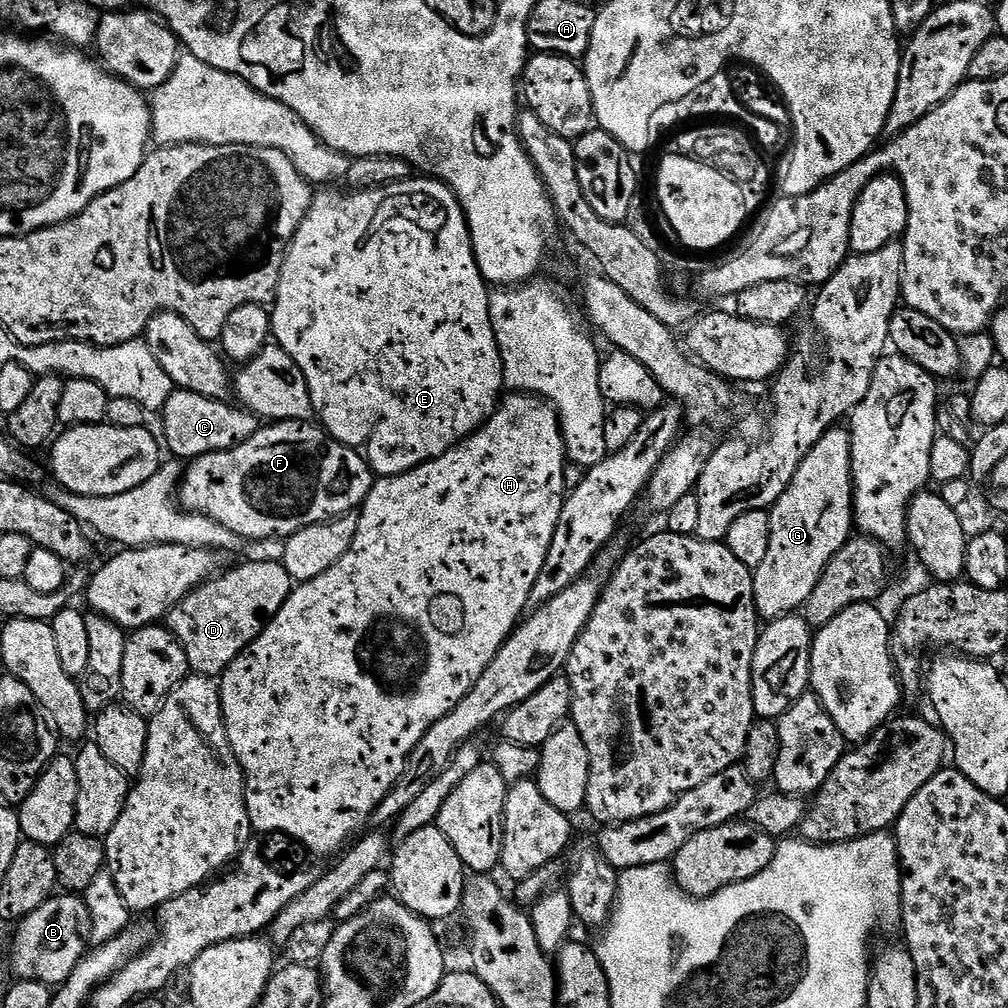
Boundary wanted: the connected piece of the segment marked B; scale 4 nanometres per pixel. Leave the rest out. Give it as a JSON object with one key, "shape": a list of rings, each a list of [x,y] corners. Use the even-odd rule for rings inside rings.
{"shape":[[[76,894],[52,895],[34,914],[19,921],[17,928],[12,940],[12,972],[13,977],[22,980],[37,980],[49,986],[64,984],[90,948],[90,910]]]}

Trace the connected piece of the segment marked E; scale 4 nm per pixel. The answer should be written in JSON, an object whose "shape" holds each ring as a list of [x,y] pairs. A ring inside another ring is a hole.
{"shape":[[[413,178],[405,180],[403,184],[387,184],[384,189],[366,188],[344,191],[345,193],[339,192],[340,190],[339,187],[328,186],[313,195],[306,218],[288,244],[280,285],[270,308],[270,332],[279,348],[286,350],[286,354],[294,358],[298,370],[302,370],[310,390],[312,411],[324,431],[338,443],[362,450],[364,459],[377,477],[400,476],[403,472],[425,464],[427,460],[446,454],[457,444],[473,436],[500,406],[506,385],[498,342],[494,338],[490,322],[490,288],[476,265],[472,235],[464,211],[460,208],[455,194],[441,180]]]}

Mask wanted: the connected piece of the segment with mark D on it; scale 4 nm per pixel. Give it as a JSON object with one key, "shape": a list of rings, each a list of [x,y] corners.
{"shape":[[[279,559],[256,560],[253,564],[240,564],[237,568],[230,568],[211,580],[205,580],[187,598],[175,604],[166,617],[166,627],[182,646],[189,669],[201,676],[223,676],[224,671],[266,630],[266,626],[278,614],[278,610],[282,610],[294,587],[294,581]]]}

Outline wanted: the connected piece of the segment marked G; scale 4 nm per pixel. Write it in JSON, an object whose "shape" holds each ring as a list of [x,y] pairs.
{"shape":[[[833,426],[826,434],[822,434],[822,438],[818,438],[815,446],[805,454],[790,486],[770,509],[770,546],[762,566],[755,568],[752,574],[757,617],[767,622],[803,609],[814,586],[818,586],[818,578],[822,578],[822,570],[826,570],[830,558],[834,558],[834,554],[842,550],[853,532],[852,433],[847,427]]]}

